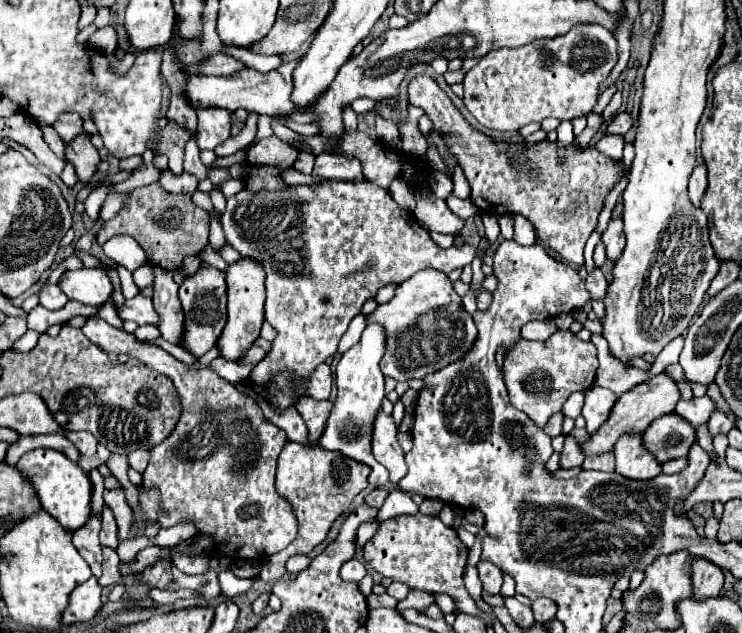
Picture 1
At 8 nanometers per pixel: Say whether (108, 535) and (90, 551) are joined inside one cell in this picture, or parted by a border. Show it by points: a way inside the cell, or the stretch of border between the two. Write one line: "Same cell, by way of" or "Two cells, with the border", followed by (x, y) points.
Two cells, with the border (102, 510), (102, 529), (99, 533), (102, 547)

